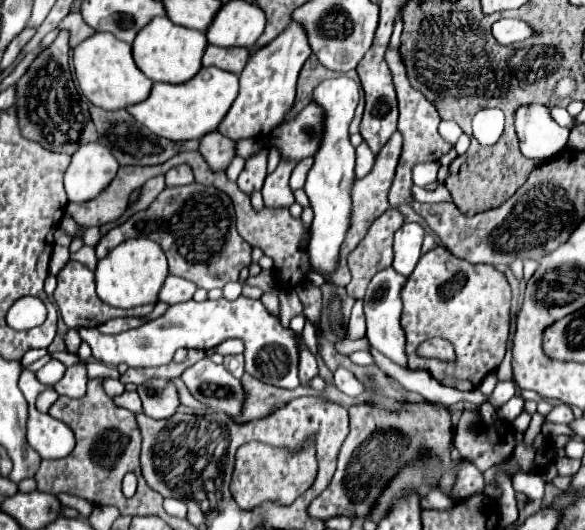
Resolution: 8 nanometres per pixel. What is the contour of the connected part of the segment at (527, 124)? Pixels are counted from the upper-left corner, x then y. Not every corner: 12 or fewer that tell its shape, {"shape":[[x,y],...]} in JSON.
{"shape":[[547,105],[517,109],[521,153],[547,159],[567,145]]}

